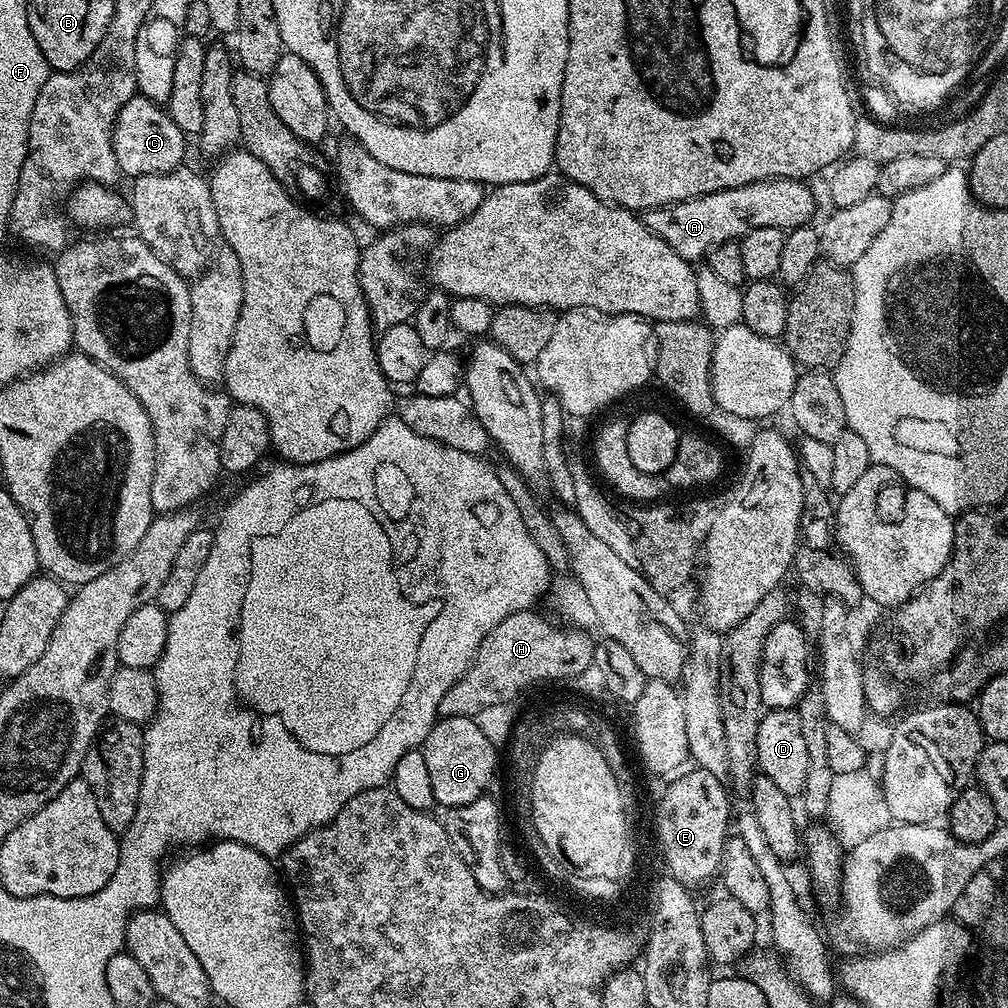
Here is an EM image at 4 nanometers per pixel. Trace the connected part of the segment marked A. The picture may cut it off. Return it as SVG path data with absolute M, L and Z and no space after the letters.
M759 180L649 208L642 219L651 232L662 238L670 250L674 250L674 254L689 262L700 262L711 248L727 240L739 241L751 228L774 226L791 230L805 227L816 212L816 196L806 185L804 180Z

